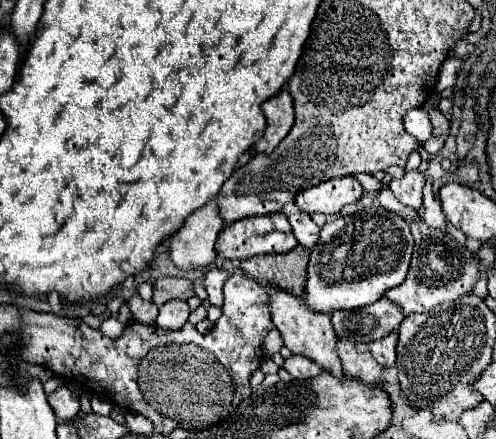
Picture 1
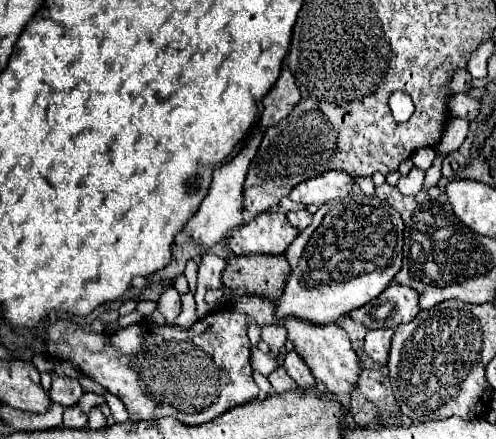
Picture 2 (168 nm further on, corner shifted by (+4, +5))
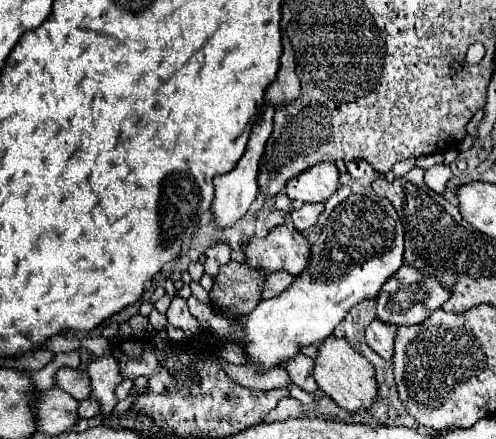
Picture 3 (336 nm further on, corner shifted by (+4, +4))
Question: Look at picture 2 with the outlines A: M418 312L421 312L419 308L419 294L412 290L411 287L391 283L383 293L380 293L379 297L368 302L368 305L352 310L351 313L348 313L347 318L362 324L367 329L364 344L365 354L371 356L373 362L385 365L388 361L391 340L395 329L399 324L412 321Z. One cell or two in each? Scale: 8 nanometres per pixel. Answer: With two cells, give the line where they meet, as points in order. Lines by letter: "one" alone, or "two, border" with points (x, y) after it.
A: two, border (394, 329), (385, 327), (369, 329), (367, 331)

